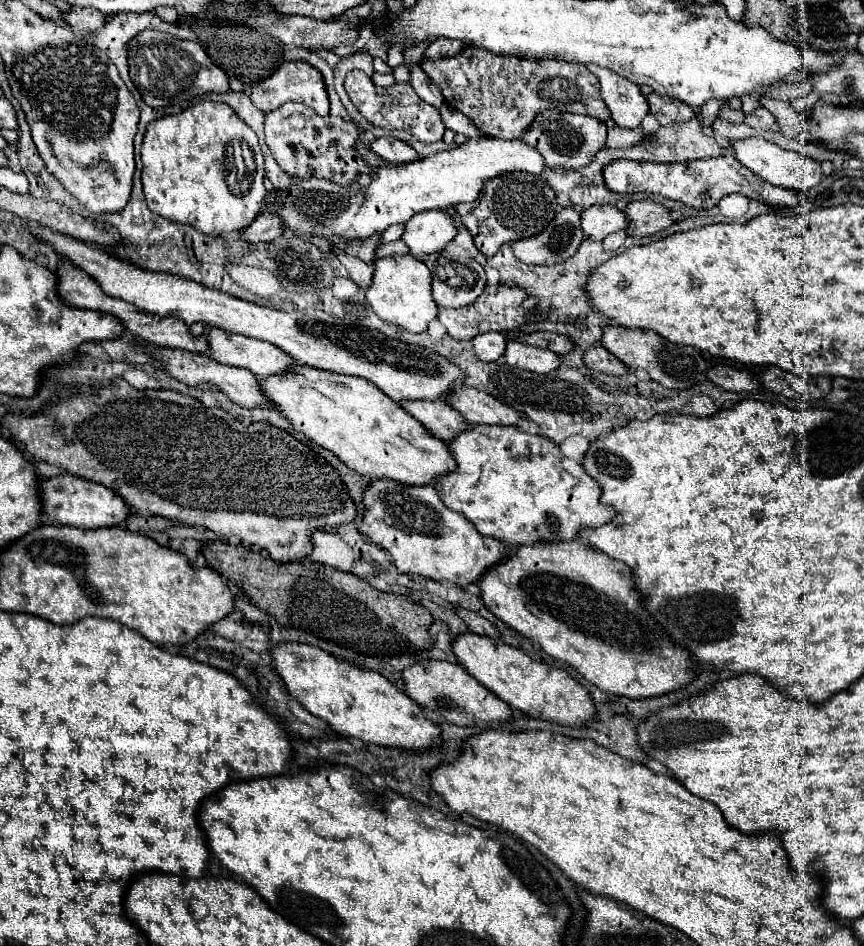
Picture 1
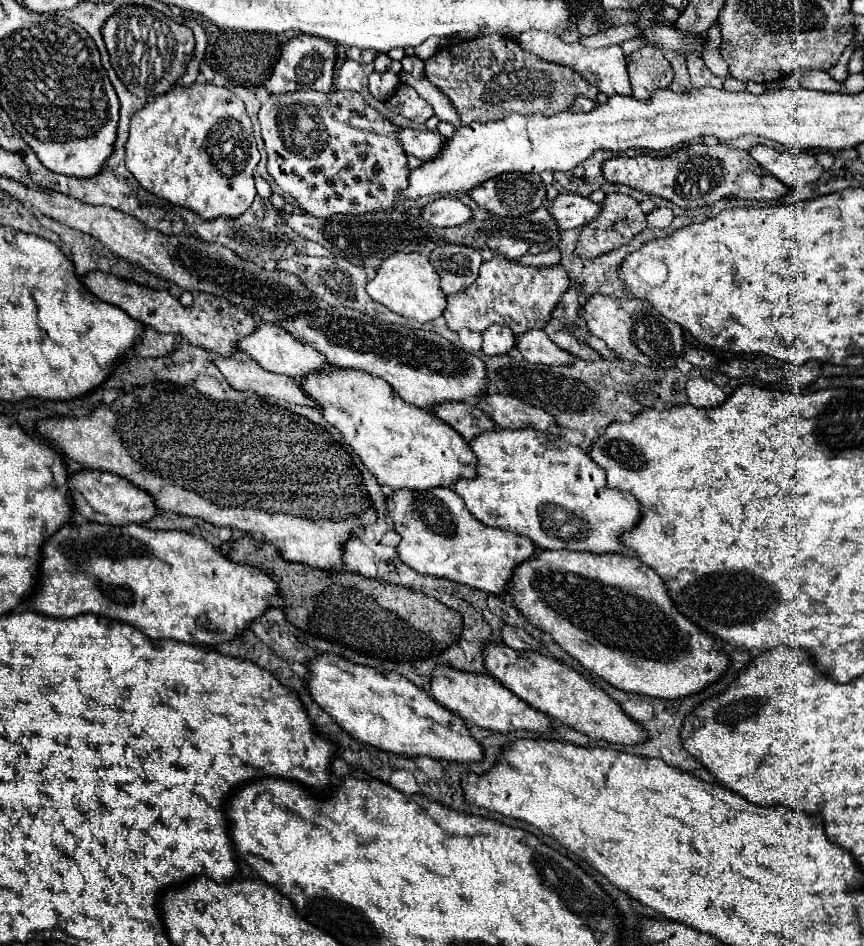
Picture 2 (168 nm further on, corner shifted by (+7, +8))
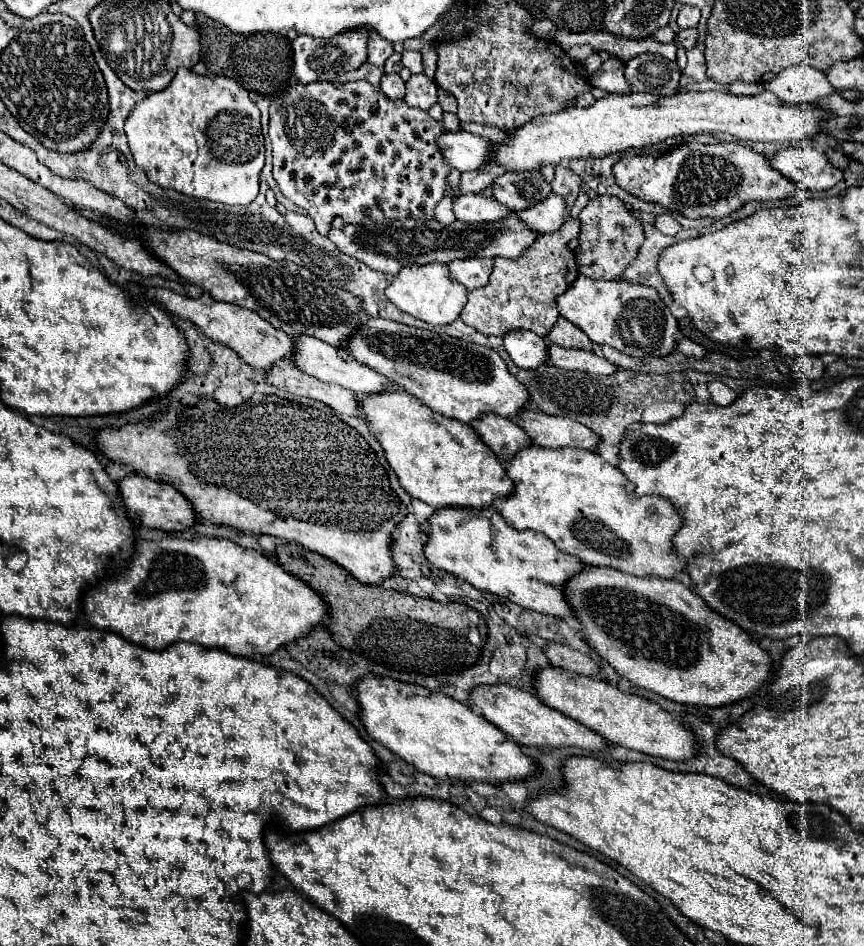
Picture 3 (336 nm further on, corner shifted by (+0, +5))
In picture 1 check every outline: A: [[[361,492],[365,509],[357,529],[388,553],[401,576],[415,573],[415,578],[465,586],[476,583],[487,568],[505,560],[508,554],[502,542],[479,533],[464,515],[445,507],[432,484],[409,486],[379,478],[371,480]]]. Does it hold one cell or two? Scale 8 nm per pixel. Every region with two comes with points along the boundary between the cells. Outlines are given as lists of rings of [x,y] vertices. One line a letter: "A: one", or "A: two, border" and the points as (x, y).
A: one

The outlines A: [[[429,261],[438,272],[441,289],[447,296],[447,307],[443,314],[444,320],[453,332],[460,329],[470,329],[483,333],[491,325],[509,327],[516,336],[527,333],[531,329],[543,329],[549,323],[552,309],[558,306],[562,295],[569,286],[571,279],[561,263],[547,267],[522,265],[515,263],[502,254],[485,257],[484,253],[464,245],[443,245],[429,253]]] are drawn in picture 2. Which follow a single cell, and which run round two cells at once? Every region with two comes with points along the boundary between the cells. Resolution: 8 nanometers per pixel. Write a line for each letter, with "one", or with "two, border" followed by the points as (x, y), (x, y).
A: two, border (486, 257), (478, 267), (476, 278), (460, 292), (447, 296)

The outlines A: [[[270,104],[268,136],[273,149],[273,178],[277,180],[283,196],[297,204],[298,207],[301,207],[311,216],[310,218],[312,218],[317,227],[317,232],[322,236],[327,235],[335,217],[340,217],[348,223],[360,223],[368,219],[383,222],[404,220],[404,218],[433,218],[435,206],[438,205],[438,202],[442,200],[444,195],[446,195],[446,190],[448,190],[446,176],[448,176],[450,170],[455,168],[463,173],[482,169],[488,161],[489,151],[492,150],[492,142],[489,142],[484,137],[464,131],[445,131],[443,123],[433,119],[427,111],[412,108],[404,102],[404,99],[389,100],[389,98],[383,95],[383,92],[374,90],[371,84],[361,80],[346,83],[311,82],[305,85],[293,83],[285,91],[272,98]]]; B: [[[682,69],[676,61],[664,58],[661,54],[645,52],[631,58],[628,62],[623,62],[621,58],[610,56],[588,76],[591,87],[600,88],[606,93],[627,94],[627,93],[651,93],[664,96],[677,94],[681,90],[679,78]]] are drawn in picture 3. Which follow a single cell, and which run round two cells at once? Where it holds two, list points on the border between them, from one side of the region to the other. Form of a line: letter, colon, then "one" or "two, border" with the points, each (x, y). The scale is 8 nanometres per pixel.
A: two, border (446, 131), (435, 142), (443, 160), (451, 168)
B: two, border (626, 62), (624, 64), (624, 77), (630, 83), (630, 88), (633, 91)

